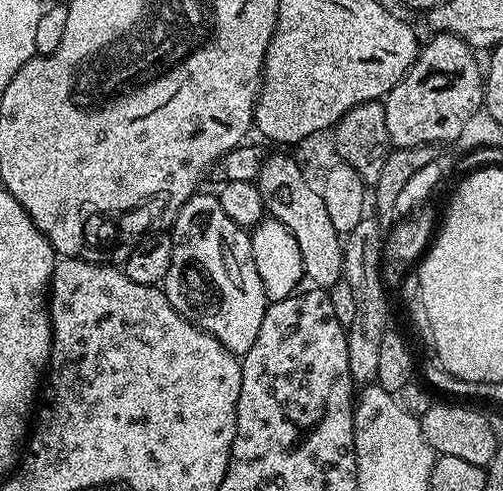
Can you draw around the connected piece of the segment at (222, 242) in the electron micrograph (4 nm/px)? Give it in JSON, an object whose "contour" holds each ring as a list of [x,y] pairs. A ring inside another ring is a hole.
{"contour":[[[216,194],[193,195],[185,200],[171,224],[171,269],[167,269],[163,284],[167,301],[188,323],[215,337],[238,357],[244,357],[255,345],[267,306],[263,281],[259,281],[255,257],[251,257],[249,237],[246,228],[235,225],[223,213]]]}

